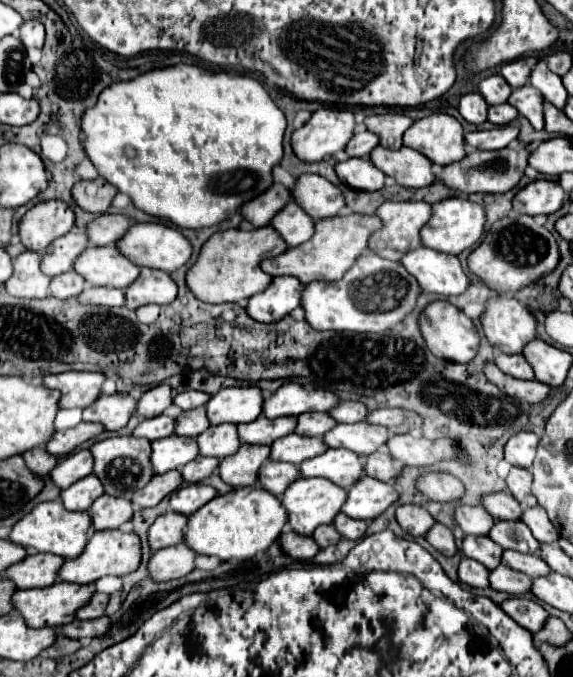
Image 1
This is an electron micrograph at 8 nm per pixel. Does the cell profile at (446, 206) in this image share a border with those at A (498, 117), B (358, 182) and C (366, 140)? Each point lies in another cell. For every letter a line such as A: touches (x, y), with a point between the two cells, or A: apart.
A: apart
B: apart
C: apart

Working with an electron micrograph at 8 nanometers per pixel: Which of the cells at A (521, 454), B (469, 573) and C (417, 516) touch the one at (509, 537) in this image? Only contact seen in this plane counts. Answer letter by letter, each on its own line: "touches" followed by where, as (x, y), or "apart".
A: apart
B: apart
C: apart

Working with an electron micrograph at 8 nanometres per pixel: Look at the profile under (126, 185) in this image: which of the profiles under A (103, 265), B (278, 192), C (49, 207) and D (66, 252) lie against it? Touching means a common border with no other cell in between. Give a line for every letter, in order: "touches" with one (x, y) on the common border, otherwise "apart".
A: apart
B: touches (257, 197)
C: apart
D: apart

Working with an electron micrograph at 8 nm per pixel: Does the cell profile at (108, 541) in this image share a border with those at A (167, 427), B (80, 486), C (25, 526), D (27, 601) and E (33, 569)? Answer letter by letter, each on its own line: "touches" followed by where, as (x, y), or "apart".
A: apart
B: apart
C: touches (82, 552)
D: touches (74, 582)
E: touches (59, 568)

